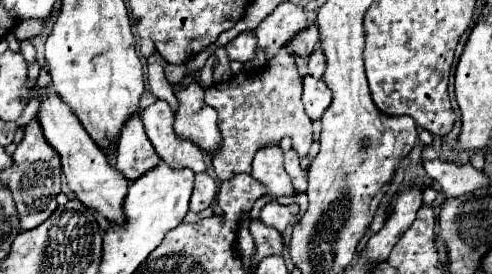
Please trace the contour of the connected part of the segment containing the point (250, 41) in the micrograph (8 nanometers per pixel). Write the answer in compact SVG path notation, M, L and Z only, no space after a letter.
M243 31L233 41L229 41L225 45L225 49L227 49L229 59L233 59L233 61L241 61L241 63L253 61L255 51L257 51L257 37L253 31Z

